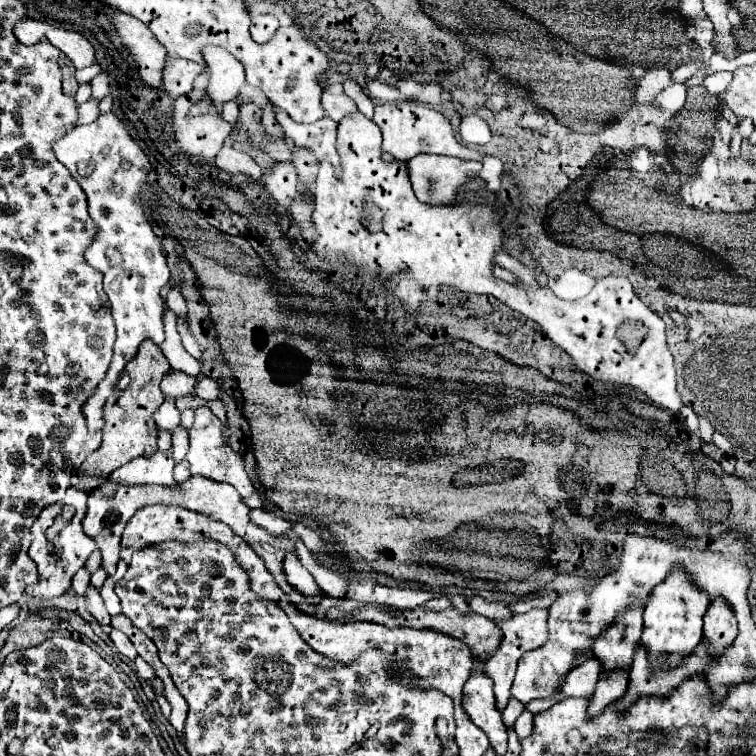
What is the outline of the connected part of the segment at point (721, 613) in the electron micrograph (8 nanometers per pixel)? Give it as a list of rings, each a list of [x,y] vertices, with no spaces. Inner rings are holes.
[[[717,599],[709,605],[705,613],[703,641],[707,643],[707,653],[715,659],[719,657],[737,637],[737,621],[733,611],[723,599]]]

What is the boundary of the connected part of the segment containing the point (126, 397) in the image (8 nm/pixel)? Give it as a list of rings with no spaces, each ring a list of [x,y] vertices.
[[[145,341],[139,347],[139,353],[133,361],[125,365],[125,373],[131,377],[131,383],[125,391],[115,389],[113,395],[107,399],[105,411],[105,427],[103,427],[103,443],[97,451],[93,451],[85,463],[79,467],[77,489],[93,491],[97,485],[109,479],[111,471],[129,463],[135,457],[153,455],[157,451],[157,425],[153,421],[153,413],[163,403],[163,393],[159,389],[161,379],[169,373],[169,361],[161,353],[159,345],[153,341]]]

